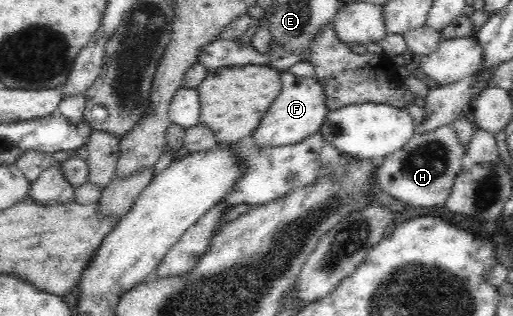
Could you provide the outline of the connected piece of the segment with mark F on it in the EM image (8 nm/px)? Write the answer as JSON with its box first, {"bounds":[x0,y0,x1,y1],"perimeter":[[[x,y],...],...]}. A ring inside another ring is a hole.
{"bounds":[250,71,329,149],"perimeter":[[[289,71],[279,73],[282,83],[280,94],[250,135],[253,145],[259,149],[286,144],[296,144],[316,134],[329,114],[323,85],[316,77],[298,77]]]}

